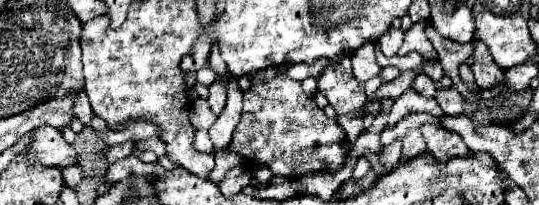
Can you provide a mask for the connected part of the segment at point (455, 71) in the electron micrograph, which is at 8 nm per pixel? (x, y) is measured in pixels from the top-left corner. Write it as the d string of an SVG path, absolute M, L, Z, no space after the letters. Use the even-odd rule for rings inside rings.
M427 26L427 34L429 34L429 40L433 42L433 46L435 46L437 54L439 54L439 64L441 64L443 72L445 72L447 76L450 76L453 87L457 88L468 102L479 104L480 101L471 95L467 86L461 82L459 76L459 66L461 66L463 62L467 62L467 60L473 56L475 46L473 46L473 44L449 42L449 40L441 38L441 36L435 32L433 26Z

